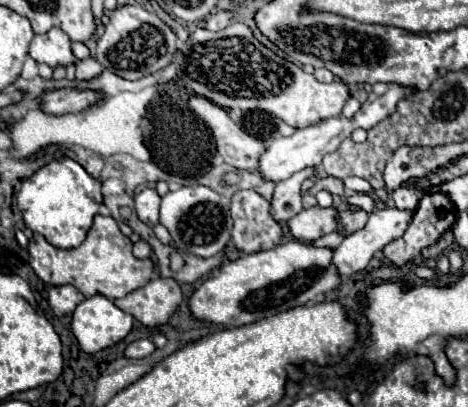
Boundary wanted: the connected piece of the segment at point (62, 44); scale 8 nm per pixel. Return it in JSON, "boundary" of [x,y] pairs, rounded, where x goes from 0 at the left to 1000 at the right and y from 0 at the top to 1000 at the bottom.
{"boundary":[[[109,69],[105,79],[75,88],[62,118],[62,138],[75,152],[92,152],[109,167],[143,167],[152,157],[165,157],[165,143],[152,128],[152,98],[130,69]]]}

